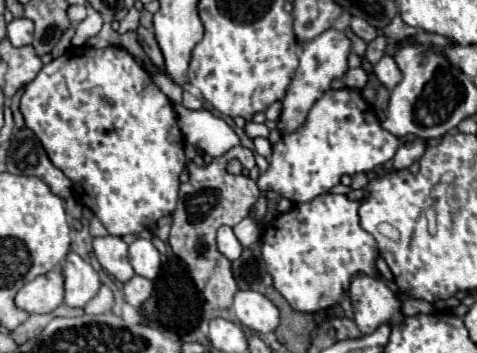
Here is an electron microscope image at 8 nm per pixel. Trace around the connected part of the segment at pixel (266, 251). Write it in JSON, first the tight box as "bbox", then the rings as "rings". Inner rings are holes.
{"bbox":[261,193,381,313],"rings":[[[323,193],[309,203],[293,205],[289,211],[279,213],[263,233],[261,255],[265,261],[267,273],[273,277],[273,287],[285,297],[285,301],[299,313],[325,313],[331,307],[337,307],[345,295],[355,275],[365,273],[375,279],[381,279],[381,273],[375,267],[377,257],[381,257],[377,241],[373,235],[363,231],[359,225],[359,205],[363,199],[349,199],[347,195]]]}

